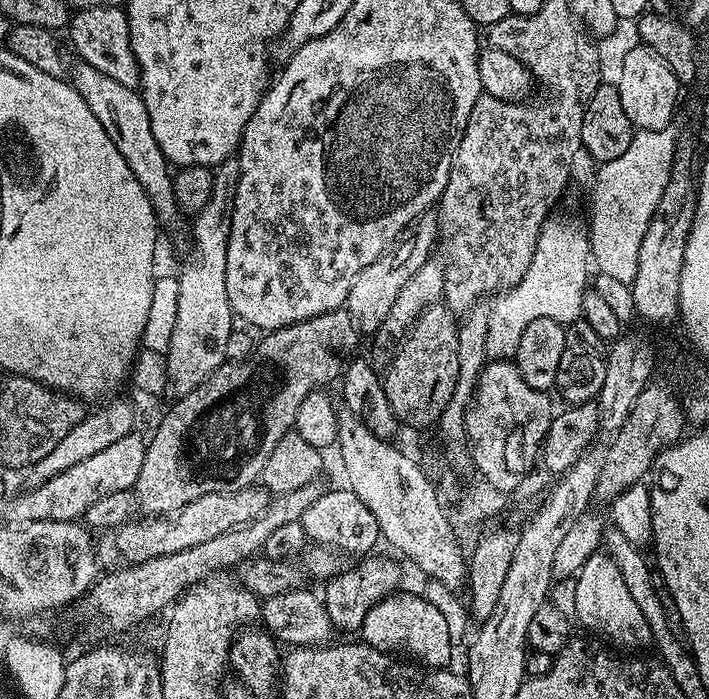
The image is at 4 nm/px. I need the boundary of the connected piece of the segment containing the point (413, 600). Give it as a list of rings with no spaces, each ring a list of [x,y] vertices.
[[[400,590],[391,596],[387,596],[369,610],[358,630],[359,639],[372,648],[377,648],[379,652],[399,654],[401,657],[429,670],[447,669],[451,665],[448,663],[452,660],[454,641],[450,638],[450,630],[446,630],[446,618],[442,618],[441,612],[435,606],[430,606],[430,602],[426,602],[423,595],[416,593],[415,596],[412,592],[404,591]]]

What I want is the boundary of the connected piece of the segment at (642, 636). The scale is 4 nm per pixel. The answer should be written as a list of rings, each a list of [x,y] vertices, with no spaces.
[[[607,554],[599,555],[590,557],[588,561],[585,559],[579,565],[579,567],[581,566],[580,573],[575,573],[574,577],[577,584],[577,590],[575,591],[577,614],[575,619],[578,623],[580,622],[582,627],[589,628],[590,631],[597,632],[600,636],[605,636],[612,644],[617,644],[620,647],[617,649],[644,648],[647,644],[649,647],[653,643],[650,622],[646,622],[642,610],[638,610],[638,605],[634,603],[634,598],[630,598],[630,590],[626,590],[626,581],[623,580],[622,574],[619,573],[618,566],[614,566],[614,562]]]

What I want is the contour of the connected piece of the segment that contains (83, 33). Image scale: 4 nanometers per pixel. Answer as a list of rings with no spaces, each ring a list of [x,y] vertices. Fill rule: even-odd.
[[[119,3],[75,11],[68,21],[66,35],[72,39],[72,44],[80,55],[77,57],[83,63],[94,66],[94,70],[102,70],[102,74],[110,74],[110,78],[122,82],[122,86],[139,89],[140,68],[130,46],[130,22],[127,11]]]

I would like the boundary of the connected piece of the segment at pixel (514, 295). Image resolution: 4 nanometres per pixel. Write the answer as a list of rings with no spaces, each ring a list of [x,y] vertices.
[[[549,215],[545,220],[542,230],[538,234],[534,258],[530,262],[530,268],[526,270],[522,282],[499,293],[491,301],[493,304],[490,304],[486,328],[486,354],[489,361],[515,357],[518,338],[522,338],[522,330],[526,330],[526,326],[530,326],[530,322],[535,322],[537,318],[554,318],[554,322],[565,326],[581,319],[582,298],[590,284],[590,276],[588,280],[588,236],[578,221],[567,220],[564,216],[556,215]]]

